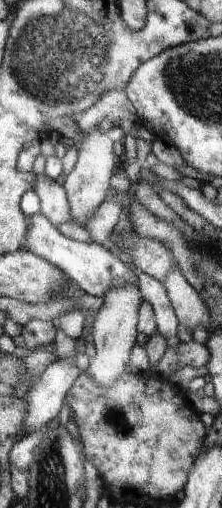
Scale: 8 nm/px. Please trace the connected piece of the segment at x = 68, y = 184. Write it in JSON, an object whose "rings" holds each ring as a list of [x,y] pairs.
{"rings":[[[113,127],[108,132],[95,131],[87,133],[85,140],[77,145],[78,160],[69,174],[64,176],[64,186],[69,195],[71,222],[78,226],[85,226],[89,218],[95,216],[95,212],[104,202],[104,198],[111,190],[109,178],[115,173],[121,159],[113,152],[115,142],[123,142],[125,134],[121,127]]]}

